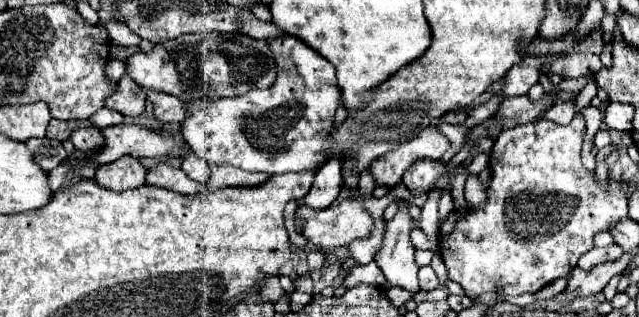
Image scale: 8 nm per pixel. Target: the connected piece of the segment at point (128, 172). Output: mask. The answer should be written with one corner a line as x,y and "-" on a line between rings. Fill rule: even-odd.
123,156
121,160
99,166
93,180
99,186
107,186
109,190
123,192
123,190
143,186
145,184
145,174
147,174
147,170
141,166
139,158

